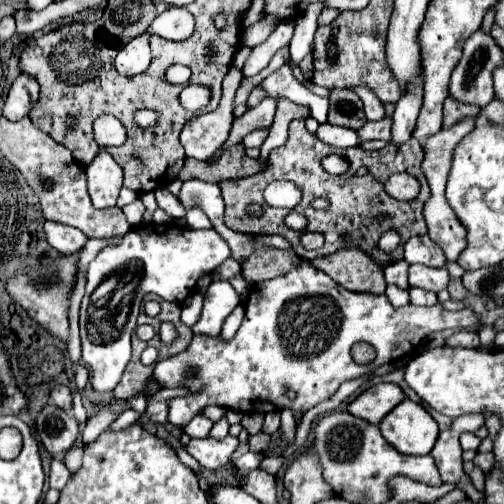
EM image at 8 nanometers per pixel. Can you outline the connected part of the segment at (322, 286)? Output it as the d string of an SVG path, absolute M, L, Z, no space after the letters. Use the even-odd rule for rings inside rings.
M304 260L298 268L290 270L284 276L272 278L268 282L262 282L252 296L246 300L246 316L236 332L236 336L230 342L224 342L222 338L208 338L208 336L194 336L192 344L186 352L172 356L168 360L156 362L154 378L162 388L178 388L188 386L192 390L192 396L188 398L174 398L170 400L170 424L184 428L200 408L216 404L222 408L232 408L240 412L274 412L282 410L284 406L294 410L296 422L304 416L306 410L316 406L318 402L330 398L338 386L352 378L362 378L368 374L374 374L376 368L382 364L390 364L400 360L402 356L410 354L418 344L422 344L432 332L440 330L454 330L462 328L468 332L480 332L484 328L484 322L478 318L478 314L470 308L450 312L442 306L414 306L406 304L404 308L394 308L386 294L358 294L342 288L332 278L328 278L324 272L310 266L308 260ZM356 342L366 342L374 346L376 358L374 362L360 366L354 364L350 356L350 348Z

